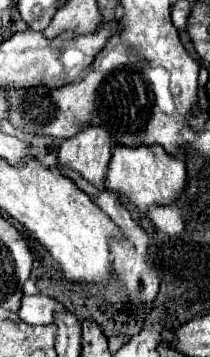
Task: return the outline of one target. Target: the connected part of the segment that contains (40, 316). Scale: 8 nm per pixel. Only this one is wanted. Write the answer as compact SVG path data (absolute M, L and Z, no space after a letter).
M35 294L35 296L21 298L21 308L17 314L27 324L51 324L53 312L59 312L59 310L63 310L61 302L43 294Z

